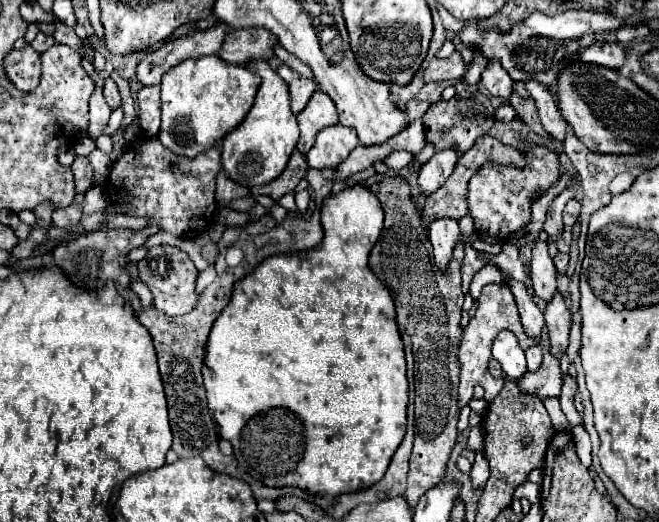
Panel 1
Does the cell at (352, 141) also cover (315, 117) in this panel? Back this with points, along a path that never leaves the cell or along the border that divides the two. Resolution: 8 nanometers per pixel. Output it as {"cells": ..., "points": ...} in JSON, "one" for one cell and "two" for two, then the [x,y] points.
{"cells":"two","points":[[305,154],[308,153],[308,151],[310,151],[310,149],[314,146],[315,138],[316,135],[319,133],[319,130],[339,124]]}

